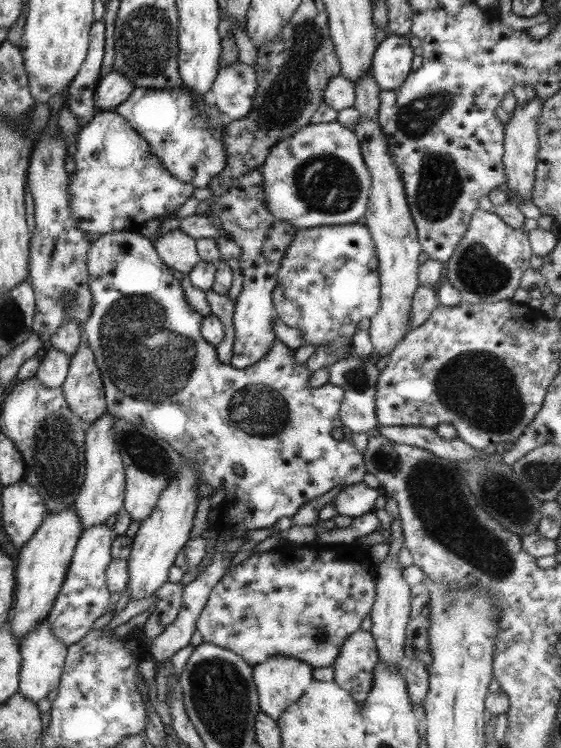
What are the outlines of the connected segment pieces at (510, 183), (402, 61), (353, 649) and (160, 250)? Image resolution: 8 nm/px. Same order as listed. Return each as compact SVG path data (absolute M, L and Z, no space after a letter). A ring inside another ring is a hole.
M533 97L521 106L516 106L511 112L509 122L504 126L502 163L504 164L504 173L506 176L507 186L512 190L511 195L507 195L509 200L513 201L513 194L518 198L529 199L534 178L534 170L537 162L537 149L539 146L537 138L537 127L539 113L543 106L544 100L539 97Z
M387 34L376 46L370 64L370 75L380 91L396 90L411 72L412 47L404 35Z
M356 630L340 646L332 664L334 682L355 701L363 701L372 685L372 668L378 661L373 637L367 630Z
M176 228L155 236L154 249L158 257L177 276L187 274L199 261L195 239Z

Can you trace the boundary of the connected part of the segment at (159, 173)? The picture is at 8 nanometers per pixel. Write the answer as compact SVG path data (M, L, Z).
M114 110L95 112L91 120L76 134L75 169L68 179L71 218L82 231L99 236L111 231L131 231L147 222L177 210L192 192L192 184L181 182L168 173L150 151L149 143Z

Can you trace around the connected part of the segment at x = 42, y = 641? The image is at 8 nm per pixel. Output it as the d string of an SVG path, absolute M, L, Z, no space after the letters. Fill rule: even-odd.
M46 618L19 642L20 665L18 672L18 692L23 698L36 704L54 688L58 687L60 674L66 655L65 646L56 636L48 632Z

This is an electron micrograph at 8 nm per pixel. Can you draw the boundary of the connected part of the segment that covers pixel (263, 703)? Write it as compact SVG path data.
M272 656L261 664L252 667L252 681L256 686L258 694L258 707L263 714L272 718L275 722L279 720L279 715L289 708L308 689L314 681L312 677L313 668L300 660L295 660L289 656Z

